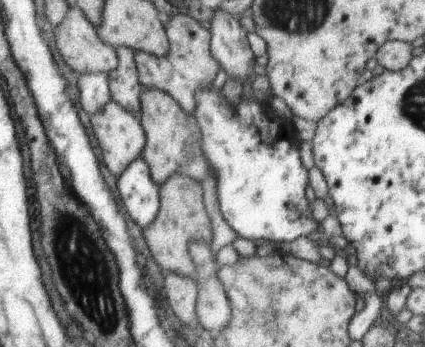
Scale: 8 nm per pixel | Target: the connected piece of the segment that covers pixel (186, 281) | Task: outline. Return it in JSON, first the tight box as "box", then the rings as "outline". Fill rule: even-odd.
{"box":[165,272,198,323],"outline":[[[165,272],[167,284],[165,296],[169,300],[169,306],[179,312],[179,321],[188,323],[197,318],[196,302],[198,297],[198,284],[195,278],[186,277],[177,273]]]}

